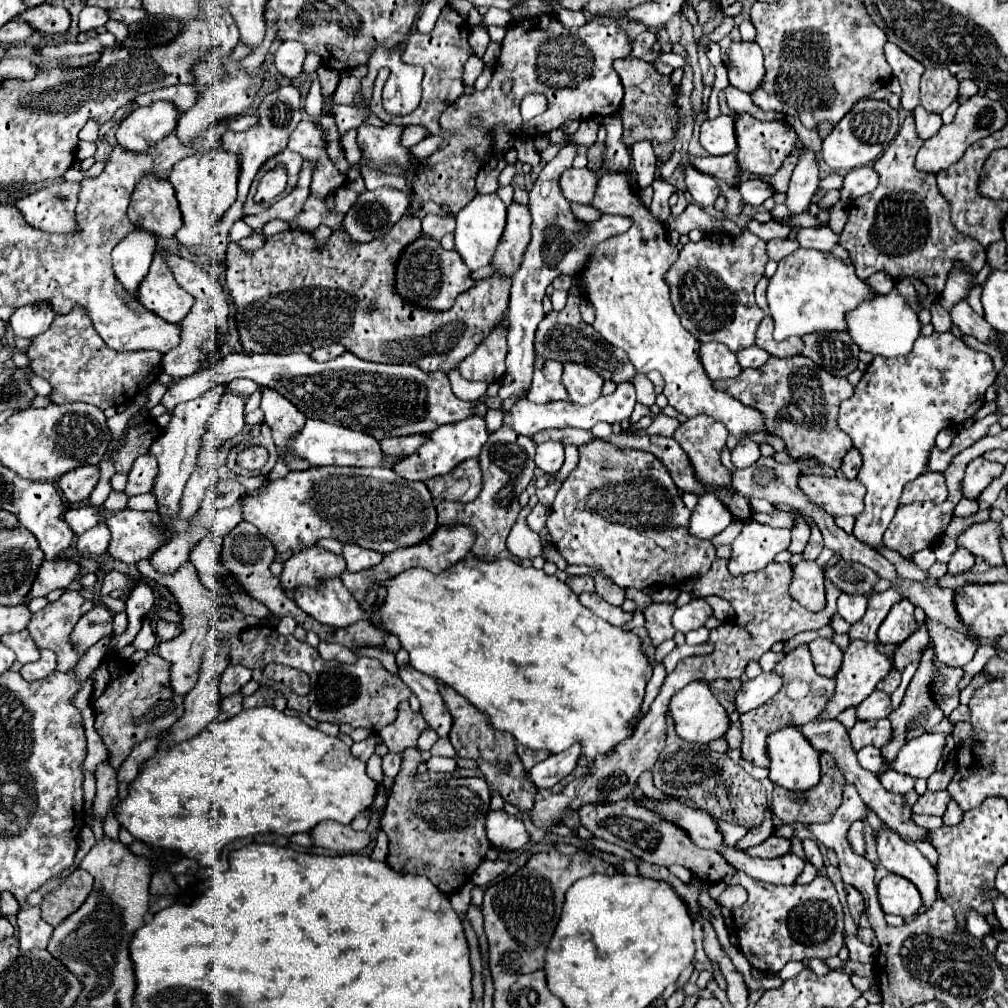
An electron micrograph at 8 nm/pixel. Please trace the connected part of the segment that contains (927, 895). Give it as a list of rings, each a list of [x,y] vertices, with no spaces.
[[[886,824],[882,826],[882,830],[878,830],[876,840],[880,864],[888,872],[908,878],[920,890],[924,906],[930,908],[938,896],[938,890],[936,890],[936,870],[930,866],[928,858],[922,856],[922,852],[914,844],[900,838],[900,834],[888,828]]]

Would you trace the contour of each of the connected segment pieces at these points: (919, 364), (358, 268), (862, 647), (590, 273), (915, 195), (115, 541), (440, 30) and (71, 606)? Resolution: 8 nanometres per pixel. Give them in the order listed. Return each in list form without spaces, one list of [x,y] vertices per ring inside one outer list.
[[[952,332],[920,336],[908,356],[876,356],[872,364],[868,364],[868,370],[854,388],[854,396],[840,404],[838,418],[840,428],[852,438],[854,446],[864,458],[864,464],[858,472],[858,482],[862,482],[868,492],[864,498],[866,508],[854,524],[854,536],[858,540],[866,542],[868,546],[882,544],[882,534],[898,508],[904,486],[928,470],[928,458],[934,450],[938,432],[972,418],[984,406],[984,394],[994,384],[994,378],[992,358],[986,352],[966,346]]]
[[[402,216],[398,224],[394,224],[392,230],[388,230],[380,240],[372,240],[368,244],[360,244],[356,248],[348,246],[348,238],[342,232],[332,232],[332,236],[322,244],[316,246],[316,240],[310,232],[302,232],[302,230],[286,230],[280,232],[272,238],[268,238],[264,242],[262,248],[254,250],[254,252],[246,252],[242,250],[236,242],[228,244],[226,250],[226,258],[228,258],[228,270],[226,270],[226,284],[228,284],[228,292],[232,298],[232,304],[236,308],[236,326],[238,326],[238,334],[240,334],[240,344],[246,352],[250,354],[264,354],[264,352],[276,352],[276,354],[292,354],[292,352],[300,352],[300,354],[310,354],[314,348],[320,348],[324,344],[342,344],[348,352],[352,352],[354,356],[368,360],[368,362],[380,362],[380,364],[416,364],[420,370],[424,372],[450,372],[454,368],[460,366],[460,362],[464,360],[464,356],[468,356],[470,352],[474,352],[478,348],[478,344],[492,332],[494,324],[500,320],[500,316],[504,316],[506,306],[508,306],[508,290],[510,290],[510,278],[502,276],[502,274],[494,274],[486,280],[480,280],[474,284],[474,288],[470,288],[464,296],[460,296],[460,300],[456,300],[456,304],[446,310],[446,312],[428,312],[424,308],[412,308],[412,304],[404,304],[404,300],[400,300],[400,296],[396,296],[392,292],[392,268],[396,266],[396,256],[400,256],[400,248],[404,248],[404,244],[410,244],[412,240],[416,240],[416,236],[420,236],[420,218],[418,216]]]
[[[852,640],[852,644],[844,652],[844,662],[840,672],[834,676],[836,680],[836,694],[830,700],[828,708],[824,710],[824,716],[820,718],[836,718],[844,708],[858,706],[866,696],[870,696],[876,690],[876,684],[892,670],[892,660],[878,650],[880,642],[864,642],[864,640]]]
[[[604,174],[598,182],[598,192],[592,206],[602,214],[620,214],[634,218],[628,232],[618,234],[610,240],[598,244],[580,272],[588,300],[596,308],[594,330],[604,336],[610,344],[622,348],[634,368],[642,374],[658,370],[666,382],[664,396],[668,404],[674,406],[684,416],[708,414],[714,420],[726,424],[728,432],[738,440],[750,438],[750,434],[770,434],[764,416],[750,406],[744,406],[736,398],[712,388],[712,380],[704,372],[700,362],[700,342],[684,330],[678,314],[670,302],[670,286],[666,282],[666,272],[678,260],[678,248],[670,246],[666,240],[666,226],[656,220],[638,200],[638,194],[630,188],[626,174]]]
[[[908,116],[898,136],[874,162],[880,174],[878,188],[850,204],[850,216],[840,234],[840,246],[850,252],[860,278],[866,280],[878,270],[884,270],[894,280],[910,278],[922,306],[930,308],[930,302],[944,290],[952,260],[960,260],[972,272],[980,272],[986,262],[986,248],[954,228],[950,222],[950,202],[942,196],[936,174],[916,168],[914,158],[922,144],[924,140],[916,132],[914,118]]]
[[[124,509],[106,522],[112,532],[108,554],[126,564],[136,564],[150,556],[164,538],[164,528],[156,520],[155,511]]]
[[[450,6],[442,8],[442,14],[434,26],[434,30],[430,34],[420,34],[414,32],[408,38],[408,44],[402,52],[402,60],[408,64],[420,64],[424,68],[424,80],[422,80],[422,102],[420,106],[406,116],[392,116],[382,108],[382,86],[388,78],[388,70],[382,70],[376,78],[374,84],[374,96],[372,96],[372,112],[382,118],[384,122],[394,122],[400,126],[406,124],[428,124],[430,118],[438,118],[444,108],[448,108],[452,102],[458,100],[458,96],[462,96],[464,90],[464,82],[462,82],[462,66],[464,62],[474,54],[474,50],[468,44],[468,22]]]
[[[66,590],[56,602],[50,602],[46,608],[42,608],[40,612],[36,612],[36,614],[32,616],[30,624],[28,624],[28,632],[30,632],[30,636],[34,638],[36,646],[38,646],[38,648],[48,648],[48,650],[56,652],[56,656],[58,656],[58,666],[56,666],[56,668],[58,668],[60,672],[70,670],[70,668],[76,666],[76,662],[78,662],[78,656],[76,656],[74,648],[70,646],[68,636],[70,636],[74,624],[80,620],[80,616],[84,616],[92,606],[94,606],[94,602],[92,602],[92,600],[86,600],[80,592],[76,592],[76,590]]]

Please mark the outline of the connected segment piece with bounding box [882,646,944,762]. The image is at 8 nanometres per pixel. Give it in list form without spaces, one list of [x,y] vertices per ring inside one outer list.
[[[928,646],[928,648],[924,650],[924,656],[922,656],[922,660],[920,660],[920,666],[918,666],[918,670],[916,670],[912,682],[908,684],[908,690],[906,690],[906,694],[904,694],[904,698],[902,698],[902,704],[888,716],[890,722],[892,722],[892,730],[894,730],[892,744],[886,744],[886,746],[882,748],[882,756],[884,756],[888,762],[892,762],[892,760],[896,758],[898,750],[900,750],[904,744],[908,744],[908,742],[910,742],[912,738],[916,738],[916,736],[922,736],[922,734],[930,732],[930,730],[932,730],[936,724],[940,724],[942,718],[944,718],[944,712],[940,710],[940,706],[936,704],[934,694],[932,694],[932,682],[934,682],[934,678],[938,676],[938,666],[934,664],[934,662],[936,662],[936,652],[932,652],[932,650],[934,650],[934,646]]]

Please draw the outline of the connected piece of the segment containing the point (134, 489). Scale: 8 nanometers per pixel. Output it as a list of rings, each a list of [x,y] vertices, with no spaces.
[[[150,454],[140,456],[128,474],[128,484],[124,488],[124,494],[136,496],[136,494],[148,492],[154,476],[156,476],[156,460]]]

